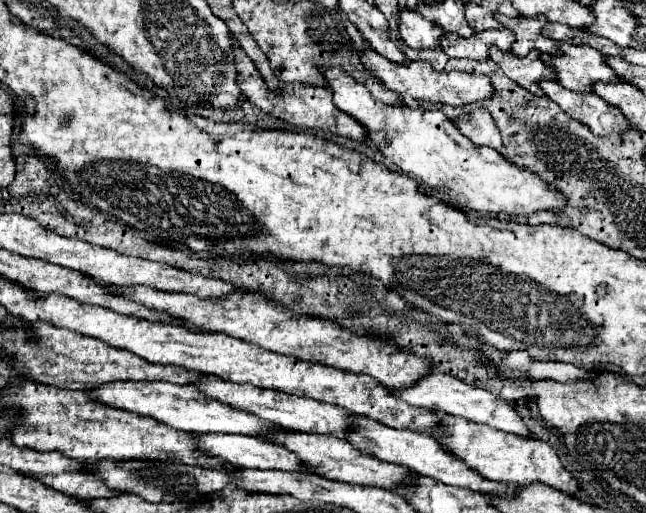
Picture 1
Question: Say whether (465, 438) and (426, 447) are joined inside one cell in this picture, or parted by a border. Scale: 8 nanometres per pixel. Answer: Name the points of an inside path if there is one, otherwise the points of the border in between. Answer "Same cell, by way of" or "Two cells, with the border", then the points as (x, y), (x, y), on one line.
Two cells, with the border (428, 433), (433, 438), (436, 438), (437, 442), (440, 442), (441, 446), (444, 446), (455, 458), (466, 462), (469, 468), (472, 468), (481, 475)

